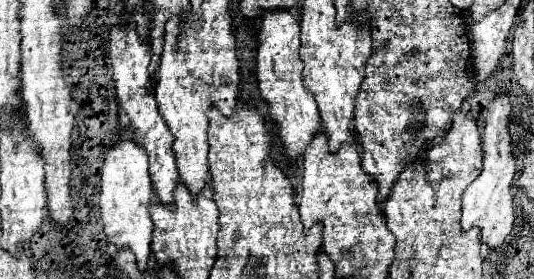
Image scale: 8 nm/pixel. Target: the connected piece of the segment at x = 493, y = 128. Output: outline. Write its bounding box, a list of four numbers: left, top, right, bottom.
[462,89,518,249]

